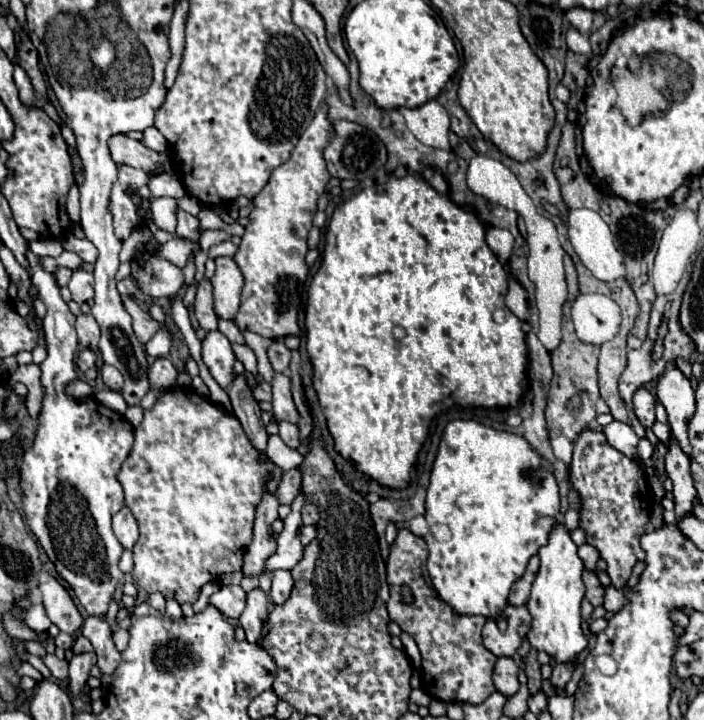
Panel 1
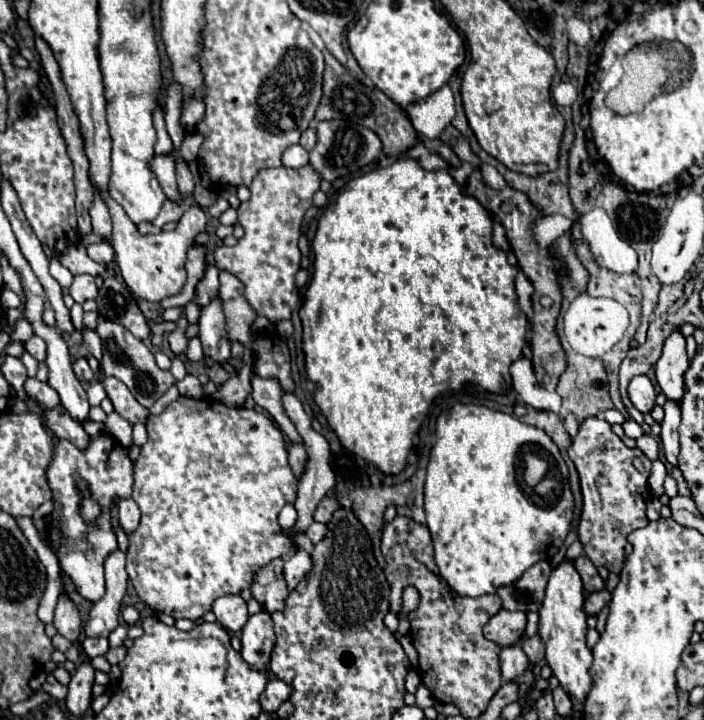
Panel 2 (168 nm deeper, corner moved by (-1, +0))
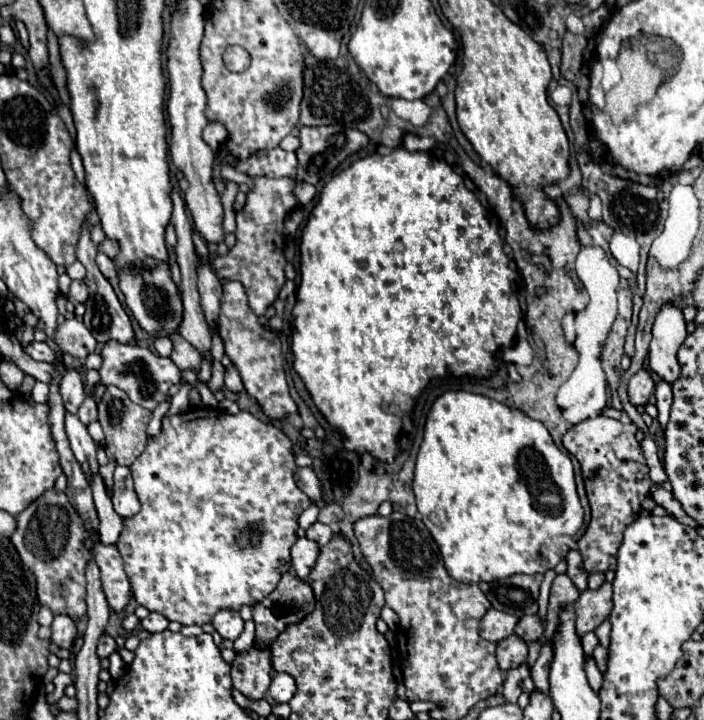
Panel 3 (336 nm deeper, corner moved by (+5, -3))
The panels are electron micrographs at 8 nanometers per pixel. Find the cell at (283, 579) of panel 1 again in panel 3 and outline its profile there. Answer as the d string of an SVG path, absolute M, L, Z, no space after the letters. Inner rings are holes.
M300 537L292 545L292 569L300 579L306 579L316 565L320 553L320 545L308 537Z

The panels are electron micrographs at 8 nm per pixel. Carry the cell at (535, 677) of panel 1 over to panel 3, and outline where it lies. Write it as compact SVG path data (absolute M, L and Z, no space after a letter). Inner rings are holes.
M528 615L528 617L522 617L514 629L514 633L518 637L522 637L526 643L530 641L538 641L542 639L544 635L544 623L540 619L540 615Z

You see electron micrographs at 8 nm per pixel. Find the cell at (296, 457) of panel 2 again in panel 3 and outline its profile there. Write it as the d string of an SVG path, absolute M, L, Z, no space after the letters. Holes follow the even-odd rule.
M298 469L296 471L296 483L300 485L300 489L310 497L312 503L318 503L322 499L322 489L320 489L320 481L316 477L316 473L312 469Z

